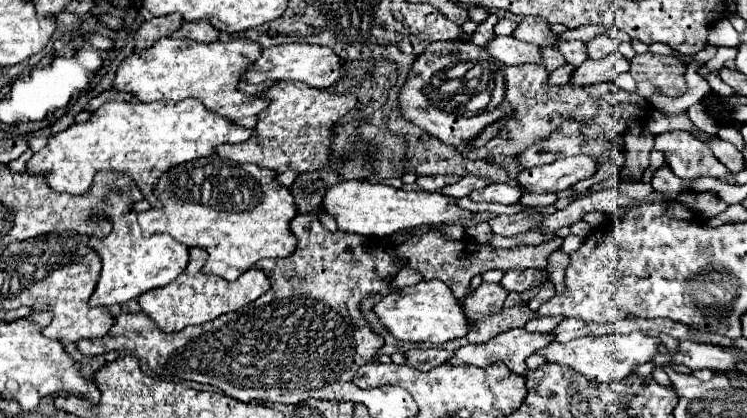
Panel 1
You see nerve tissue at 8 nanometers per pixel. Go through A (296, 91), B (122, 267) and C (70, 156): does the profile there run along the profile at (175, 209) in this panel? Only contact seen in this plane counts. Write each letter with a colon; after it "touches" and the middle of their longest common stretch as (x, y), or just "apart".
A: touches (246, 162)
B: touches (173, 238)
C: touches (171, 167)

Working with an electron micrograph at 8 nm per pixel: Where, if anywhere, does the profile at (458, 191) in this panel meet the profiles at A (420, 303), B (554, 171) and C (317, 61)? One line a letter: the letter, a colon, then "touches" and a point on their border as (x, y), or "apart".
A: apart
B: apart
C: apart

